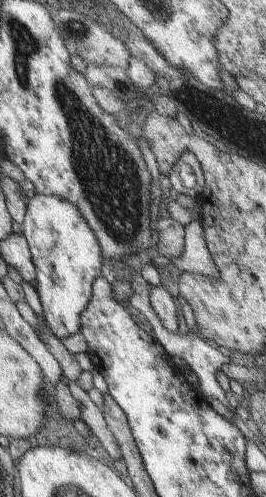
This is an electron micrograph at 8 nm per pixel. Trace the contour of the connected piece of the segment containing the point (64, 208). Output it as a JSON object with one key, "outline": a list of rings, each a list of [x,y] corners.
{"outline":[[[29,194],[21,235],[27,239],[29,254],[36,267],[35,293],[39,298],[44,323],[56,338],[67,338],[77,333],[79,313],[92,297],[91,283],[101,269],[100,245],[84,215],[64,198]]]}

